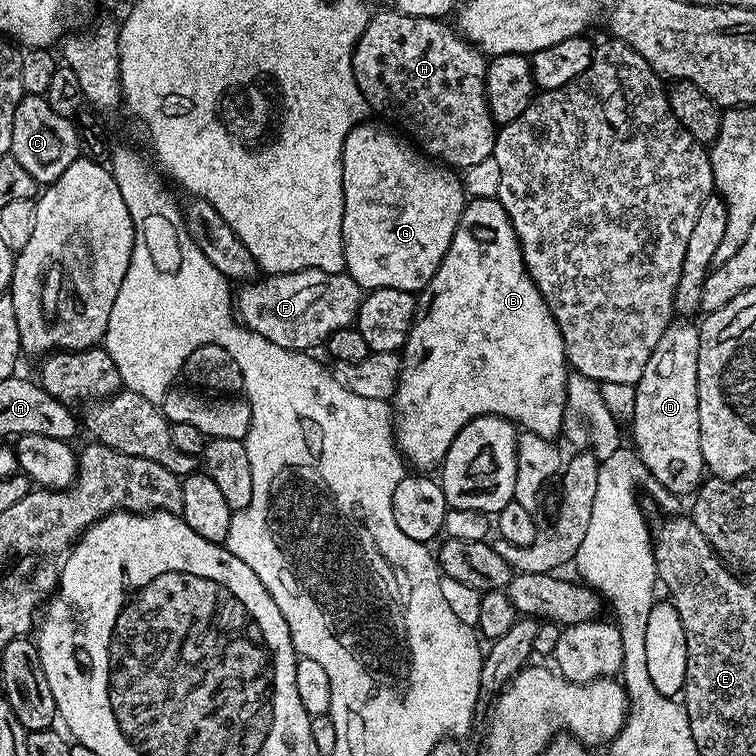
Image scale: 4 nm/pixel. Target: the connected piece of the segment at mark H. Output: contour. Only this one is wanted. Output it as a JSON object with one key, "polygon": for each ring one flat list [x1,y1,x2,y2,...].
{"polygon":[[395,10,387,11,380,12,377,16,376,13,369,15,366,30,362,30,362,38,358,38,356,49,352,55,354,78,356,79,358,90,364,95,365,105,371,111,373,108,378,115,385,116,385,118,380,117,385,121,397,120,409,132,407,135,414,141,415,147,419,148,425,156,439,162,441,165,451,166,456,170,463,170,474,166,474,162,482,162,487,156,491,156,496,145,498,125,490,114,488,103,486,102,486,94,484,93,484,79,486,78,486,70,488,69,488,60,486,59,485,53,481,52,475,44,469,44,451,23,445,22,443,19,414,18,413,16,404,16]]}

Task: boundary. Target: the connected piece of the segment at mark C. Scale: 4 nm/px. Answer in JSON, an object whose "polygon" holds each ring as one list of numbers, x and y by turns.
{"polygon":[[25,95,14,110,10,155,18,158,18,162,22,162,22,167,30,173,30,178,36,180,37,185,53,184,55,180,62,178,62,174,66,174,66,170,70,170,70,166,75,160,81,159,82,145,77,125,72,120,62,118,62,114,57,114,55,110,50,110,48,101,43,96]]}

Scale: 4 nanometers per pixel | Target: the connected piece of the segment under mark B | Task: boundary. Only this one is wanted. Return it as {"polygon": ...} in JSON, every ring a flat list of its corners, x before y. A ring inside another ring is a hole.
{"polygon":[[472,198,464,205,464,213,460,215,458,226,454,230,454,238,434,274,434,278,419,293,416,306,416,317,412,323,412,329,408,335,408,341,402,349,402,363,400,366,400,381,396,387,394,397,394,412,400,417,394,420,394,443,400,449,400,455,409,465,416,470,432,470,443,465,446,450,450,450,450,442,471,420,477,420,479,416,500,416,504,420,510,420,525,432,538,434,544,440,555,441,561,435,564,427,564,403,566,402,566,386,570,369,564,359,564,343,556,325,556,319,552,311,546,306,538,286,530,278,530,274,524,269,524,255,520,252,520,243,516,237,514,226,506,214,506,210,500,204,499,199,482,200]]}

